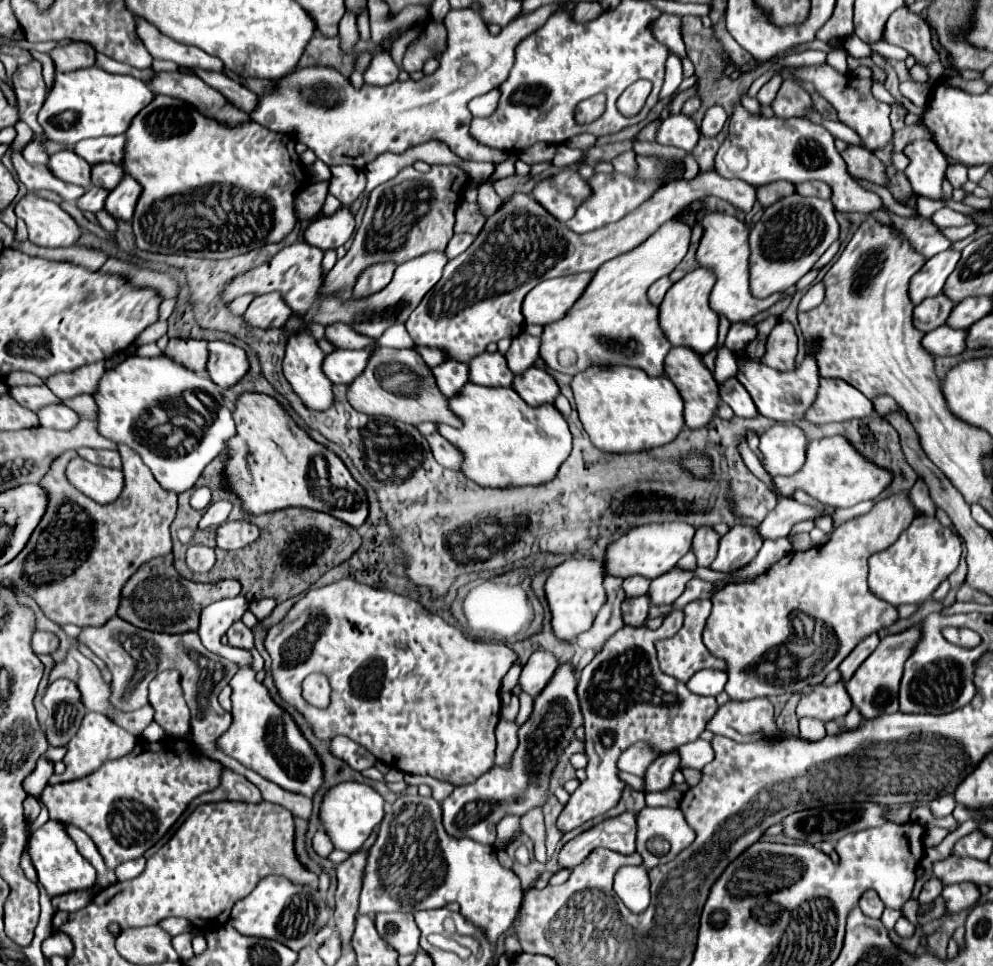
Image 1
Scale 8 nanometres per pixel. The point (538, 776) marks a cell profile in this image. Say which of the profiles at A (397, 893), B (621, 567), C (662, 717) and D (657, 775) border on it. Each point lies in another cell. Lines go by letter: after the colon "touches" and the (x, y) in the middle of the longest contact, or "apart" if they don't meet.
A: touches (459, 837)
B: apart
C: touches (578, 700)
D: apart

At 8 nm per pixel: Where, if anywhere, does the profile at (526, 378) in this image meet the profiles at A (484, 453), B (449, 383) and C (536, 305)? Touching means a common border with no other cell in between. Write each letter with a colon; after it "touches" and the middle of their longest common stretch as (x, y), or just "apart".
A: touches (526, 402)
B: apart
C: apart

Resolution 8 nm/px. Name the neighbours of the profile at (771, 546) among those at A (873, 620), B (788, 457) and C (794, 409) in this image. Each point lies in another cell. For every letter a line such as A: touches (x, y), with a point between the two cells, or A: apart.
A: touches (776, 561)
B: apart
C: apart

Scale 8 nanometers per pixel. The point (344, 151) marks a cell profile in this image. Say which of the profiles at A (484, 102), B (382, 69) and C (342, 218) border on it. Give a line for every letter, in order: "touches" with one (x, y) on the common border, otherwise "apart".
A: touches (475, 97)
B: touches (380, 86)
C: apart

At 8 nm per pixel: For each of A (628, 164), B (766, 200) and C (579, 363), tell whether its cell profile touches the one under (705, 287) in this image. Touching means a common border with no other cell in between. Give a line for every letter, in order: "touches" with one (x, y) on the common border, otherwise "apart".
A: apart
B: apart
C: touches (661, 329)

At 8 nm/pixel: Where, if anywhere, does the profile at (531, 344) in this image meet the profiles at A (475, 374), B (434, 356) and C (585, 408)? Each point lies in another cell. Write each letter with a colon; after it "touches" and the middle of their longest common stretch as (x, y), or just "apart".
A: touches (507, 365)
B: apart
C: apart

